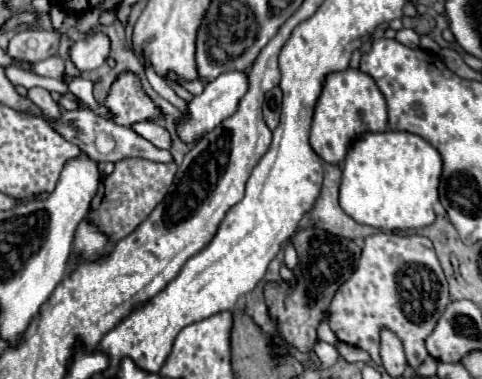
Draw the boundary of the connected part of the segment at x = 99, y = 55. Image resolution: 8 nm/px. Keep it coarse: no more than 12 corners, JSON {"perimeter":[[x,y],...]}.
{"perimeter":[[102,32],[70,46],[68,58],[80,72],[100,68],[110,42]]}

